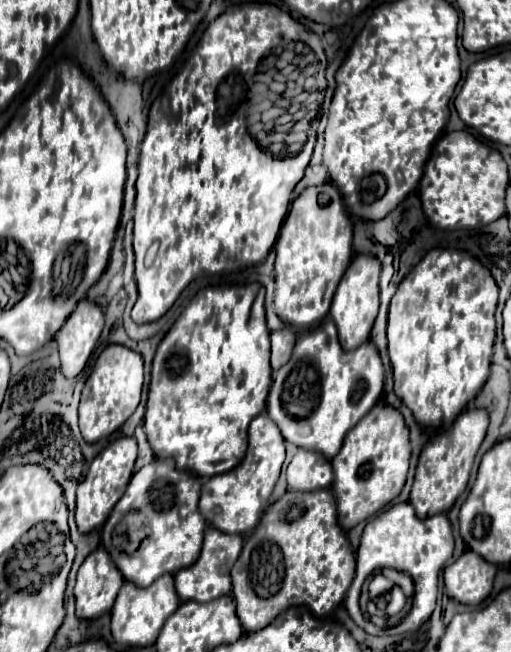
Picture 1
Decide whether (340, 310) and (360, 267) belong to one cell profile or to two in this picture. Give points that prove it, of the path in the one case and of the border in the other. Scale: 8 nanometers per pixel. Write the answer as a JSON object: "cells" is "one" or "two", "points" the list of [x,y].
{"cells":"one","points":[[342,298]]}

